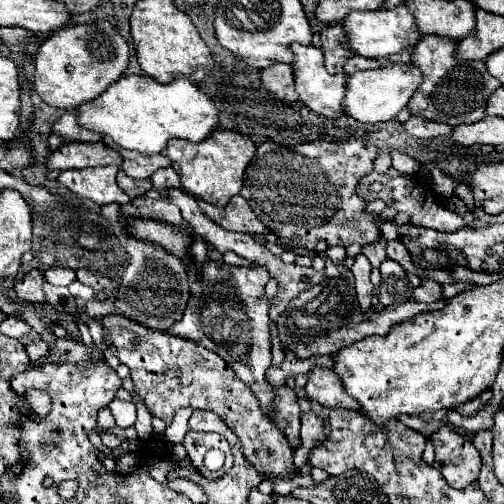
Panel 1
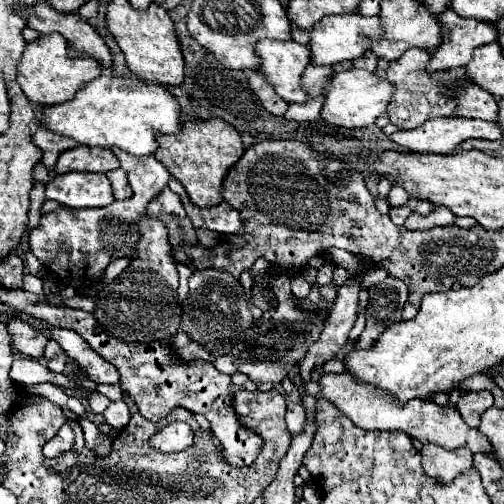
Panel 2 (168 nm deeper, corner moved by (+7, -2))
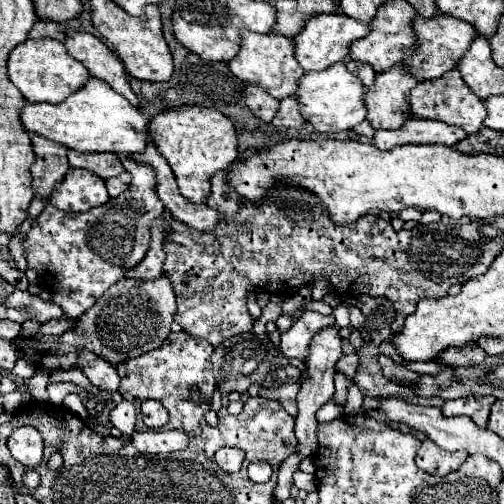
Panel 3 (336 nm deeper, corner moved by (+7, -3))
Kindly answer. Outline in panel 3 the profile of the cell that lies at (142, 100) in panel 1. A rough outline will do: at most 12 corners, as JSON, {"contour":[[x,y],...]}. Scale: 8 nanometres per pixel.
{"contour":[[90,78],[20,122],[76,152],[146,148],[150,118]]}

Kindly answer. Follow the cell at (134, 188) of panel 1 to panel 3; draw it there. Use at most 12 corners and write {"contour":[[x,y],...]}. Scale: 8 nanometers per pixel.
{"contour":[[128,172],[106,180],[110,198],[122,194],[130,184]]}

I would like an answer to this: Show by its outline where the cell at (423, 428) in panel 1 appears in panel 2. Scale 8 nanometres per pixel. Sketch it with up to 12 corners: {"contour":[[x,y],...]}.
{"contour":[[350,373],[320,393],[360,429],[402,431],[444,449],[492,453],[456,407],[390,395]]}

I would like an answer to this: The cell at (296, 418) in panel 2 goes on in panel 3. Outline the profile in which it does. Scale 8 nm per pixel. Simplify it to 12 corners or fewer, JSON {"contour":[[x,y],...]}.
{"contour":[[298,382],[260,386],[260,396],[298,414]]}

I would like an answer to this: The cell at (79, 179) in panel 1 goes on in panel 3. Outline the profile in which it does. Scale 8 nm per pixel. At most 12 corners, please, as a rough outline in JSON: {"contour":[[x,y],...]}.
{"contour":[[70,168],[50,204],[88,212],[110,200],[104,180]]}

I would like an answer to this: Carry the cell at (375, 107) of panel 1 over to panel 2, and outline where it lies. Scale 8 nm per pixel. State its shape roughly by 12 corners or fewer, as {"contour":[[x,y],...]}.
{"contour":[[364,69],[334,73],[322,117],[368,127],[396,87]]}

